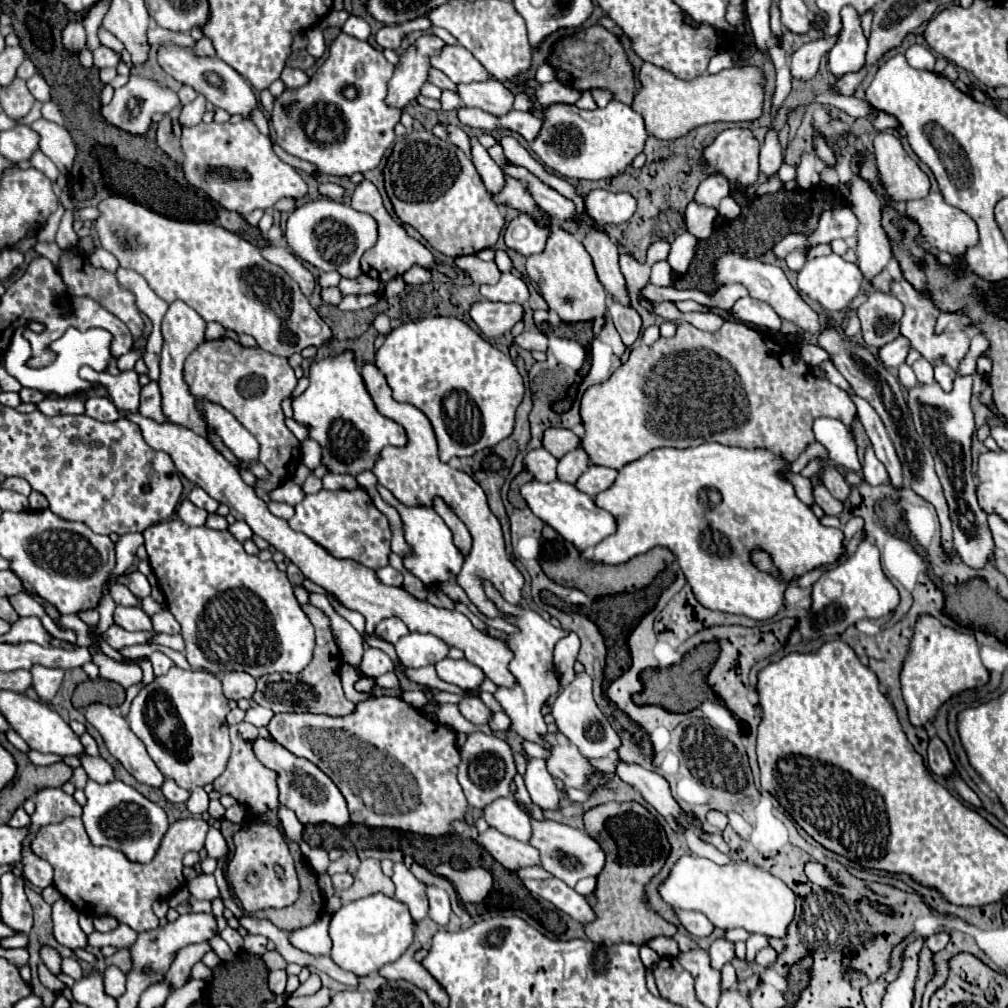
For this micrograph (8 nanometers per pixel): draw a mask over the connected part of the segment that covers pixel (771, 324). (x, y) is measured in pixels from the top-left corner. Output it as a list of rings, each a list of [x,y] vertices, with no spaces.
[[[744,296],[744,298],[736,300],[734,306],[728,310],[728,314],[734,320],[740,320],[744,324],[754,324],[754,326],[774,330],[774,332],[780,330],[780,322],[782,322],[780,316],[768,304],[764,304],[760,300],[754,300],[750,296]]]

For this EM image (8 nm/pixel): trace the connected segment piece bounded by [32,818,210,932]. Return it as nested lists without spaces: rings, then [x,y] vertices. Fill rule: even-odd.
[[[66,818],[60,824],[42,826],[32,842],[32,852],[54,868],[56,890],[80,912],[90,916],[108,914],[132,930],[144,932],[158,928],[158,918],[152,912],[152,904],[160,898],[168,898],[168,894],[172,896],[174,890],[186,884],[182,876],[182,856],[186,852],[204,848],[204,836],[208,828],[208,822],[202,818],[178,820],[168,828],[164,844],[160,846],[160,852],[156,852],[154,860],[150,864],[136,864],[112,848],[92,846],[82,820]]]

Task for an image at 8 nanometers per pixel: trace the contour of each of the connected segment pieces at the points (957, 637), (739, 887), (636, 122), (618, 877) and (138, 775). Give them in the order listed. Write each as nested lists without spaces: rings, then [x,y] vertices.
[[[920,616],[914,630],[910,654],[902,670],[904,674],[900,672],[900,682],[902,682],[904,702],[908,706],[908,716],[912,726],[918,728],[924,728],[926,724],[934,722],[944,702],[966,690],[982,688],[990,680],[988,670],[980,662],[980,648],[974,636],[946,628],[932,616]]]
[[[682,856],[676,862],[676,866],[672,868],[668,880],[660,886],[660,896],[672,908],[702,912],[720,930],[744,928],[750,934],[764,934],[768,938],[784,938],[788,934],[790,922],[794,920],[794,898],[796,898],[794,892],[782,880],[774,878],[770,872],[766,872],[754,864],[748,864],[748,862],[718,866],[700,856]]]
[[[612,100],[606,108],[596,110],[582,110],[576,104],[552,104],[546,106],[542,114],[542,128],[530,142],[530,150],[548,170],[564,178],[616,178],[626,170],[634,156],[642,152],[648,138],[642,116],[618,100]]]
[[[606,802],[586,812],[584,824],[586,832],[594,840],[600,840],[606,852],[606,866],[594,890],[596,920],[584,926],[586,936],[604,946],[622,942],[644,946],[656,936],[674,936],[678,928],[654,912],[646,900],[646,884],[662,870],[670,856],[670,844],[660,822],[638,802]]]
[[[90,704],[90,706],[86,708],[84,716],[86,716],[86,720],[100,732],[100,736],[102,736],[102,740],[104,740],[108,752],[110,752],[138,782],[148,784],[148,786],[154,786],[154,788],[160,788],[160,786],[162,786],[162,782],[164,782],[162,772],[156,768],[154,760],[148,756],[144,744],[140,744],[140,740],[136,738],[136,734],[130,730],[128,722],[126,722],[116,710],[108,708],[108,706],[104,706],[104,704]]]

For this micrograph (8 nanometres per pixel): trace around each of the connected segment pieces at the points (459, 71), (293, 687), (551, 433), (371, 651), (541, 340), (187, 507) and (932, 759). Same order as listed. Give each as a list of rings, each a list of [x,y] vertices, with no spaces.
[[[442,46],[440,54],[430,56],[430,66],[444,72],[454,84],[460,82],[474,82],[474,80],[488,80],[490,74],[484,66],[462,46]]]
[[[312,604],[302,606],[302,610],[308,614],[312,626],[316,628],[316,648],[312,662],[298,674],[266,674],[258,678],[254,702],[264,708],[270,708],[272,712],[314,712],[326,716],[346,716],[348,712],[352,712],[354,704],[346,700],[342,690],[342,682],[338,676],[342,656],[330,630],[330,620]]]
[[[548,428],[544,432],[542,438],[542,446],[554,456],[554,458],[562,458],[566,452],[574,450],[576,446],[580,446],[580,438],[574,436],[570,430],[566,428]]]
[[[366,648],[364,658],[360,662],[362,674],[376,678],[376,676],[382,676],[384,672],[390,672],[390,670],[394,670],[394,664],[392,664],[392,658],[388,654],[384,654],[378,648]]]
[[[522,332],[514,338],[514,344],[518,344],[524,350],[546,350],[548,338],[542,332]]]
[[[182,500],[178,506],[178,518],[188,526],[204,526],[208,512],[204,512],[202,508],[196,508],[190,500]]]
[[[938,736],[930,740],[930,746],[928,746],[928,766],[930,766],[930,770],[936,776],[944,776],[944,778],[948,778],[950,774],[956,772],[952,760],[950,760],[948,748],[944,746],[944,742]]]

